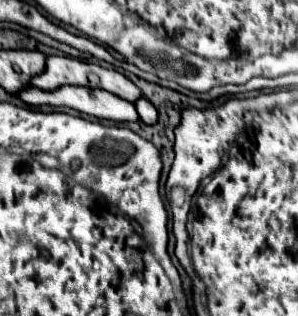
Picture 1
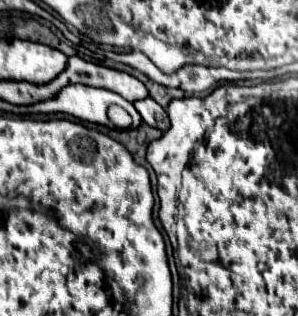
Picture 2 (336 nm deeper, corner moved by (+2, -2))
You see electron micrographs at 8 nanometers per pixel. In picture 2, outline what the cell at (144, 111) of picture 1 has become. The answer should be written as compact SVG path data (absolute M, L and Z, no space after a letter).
M151 97L141 99L141 101L135 101L135 109L139 111L139 115L143 117L143 121L149 127L157 127L161 131L165 131L169 127L169 119L167 119L165 109L161 105L157 105Z

